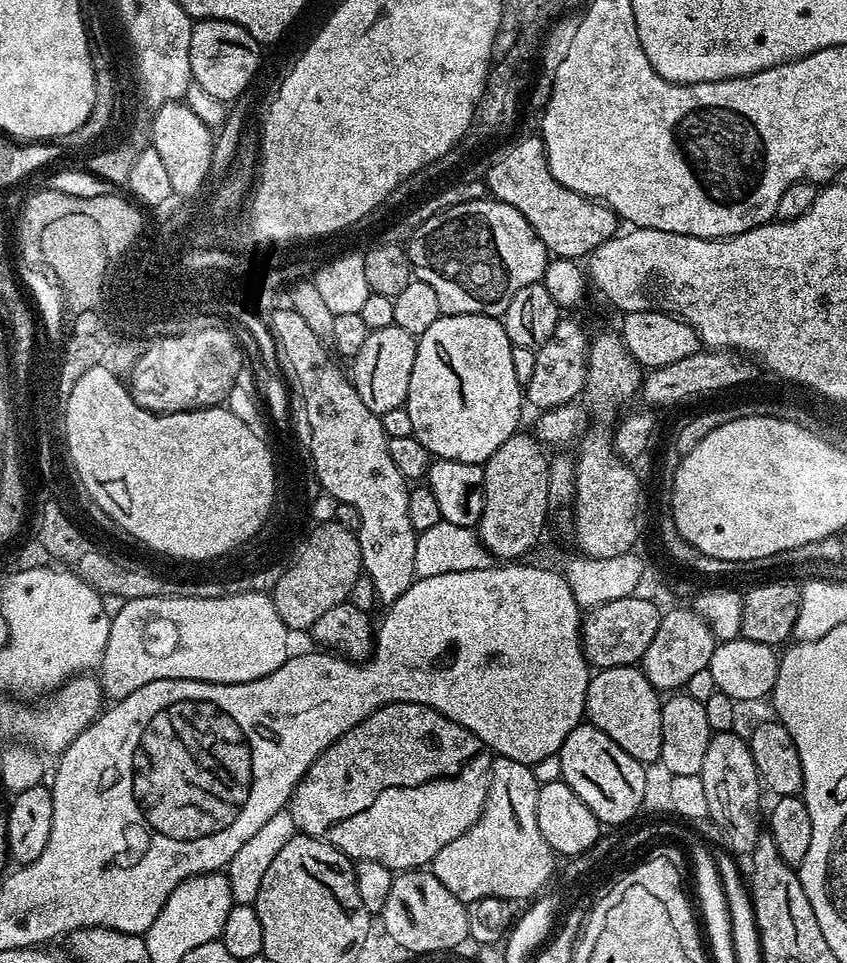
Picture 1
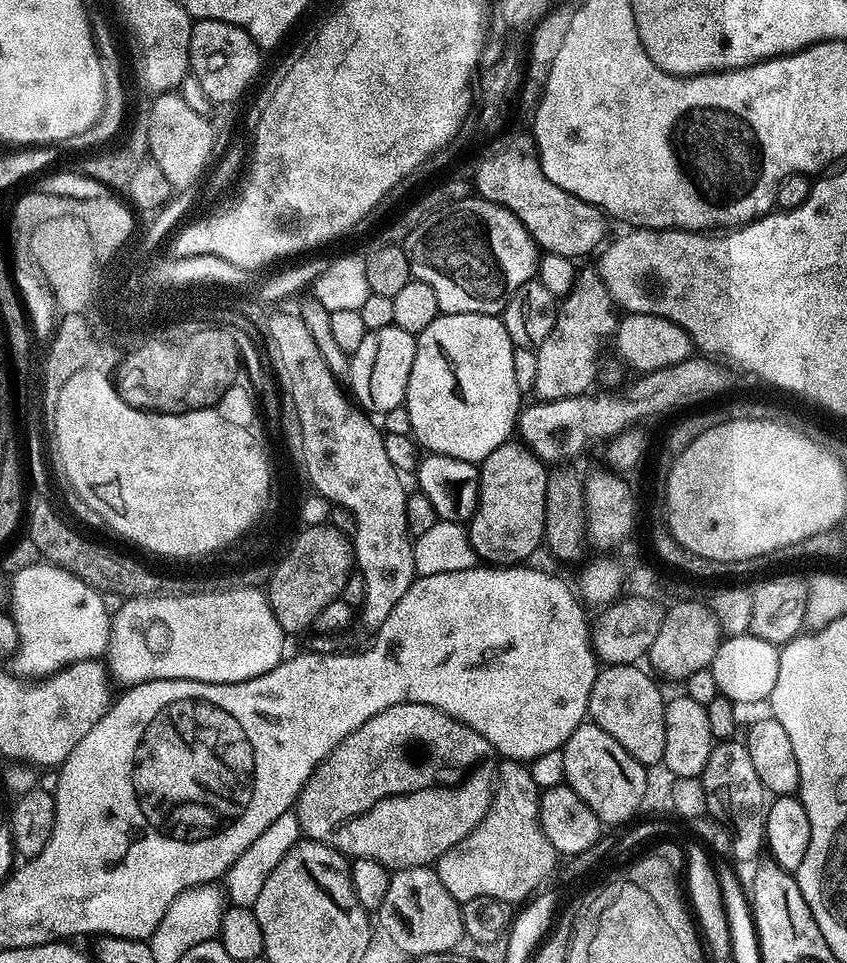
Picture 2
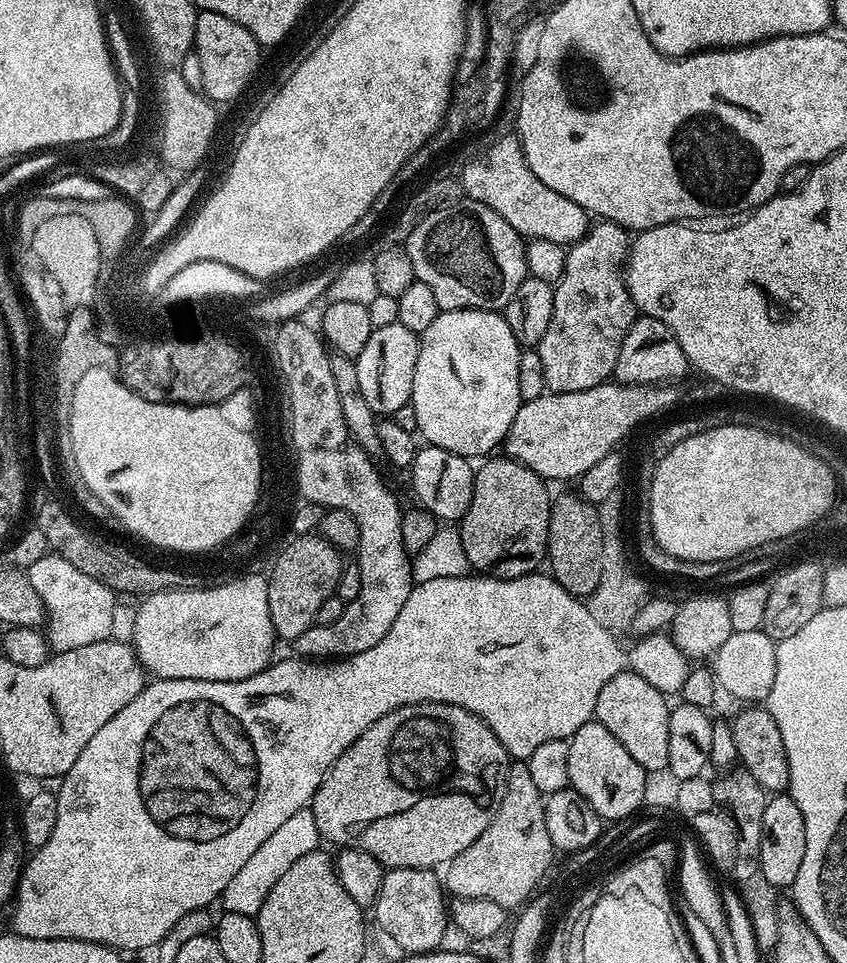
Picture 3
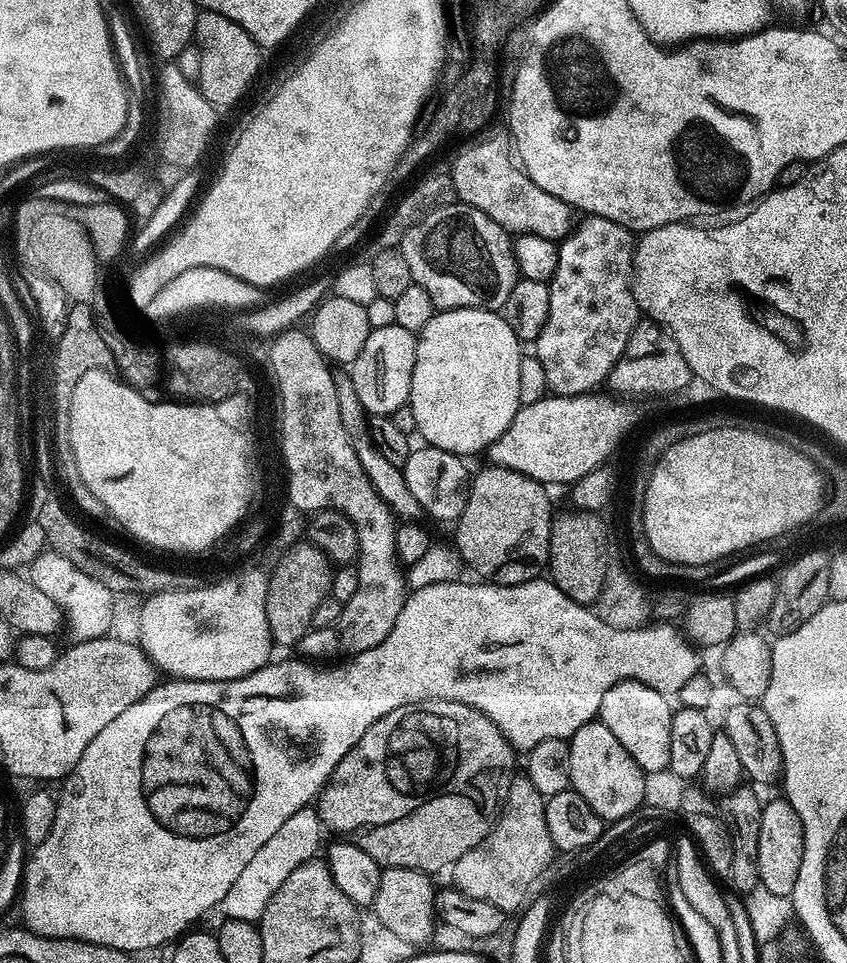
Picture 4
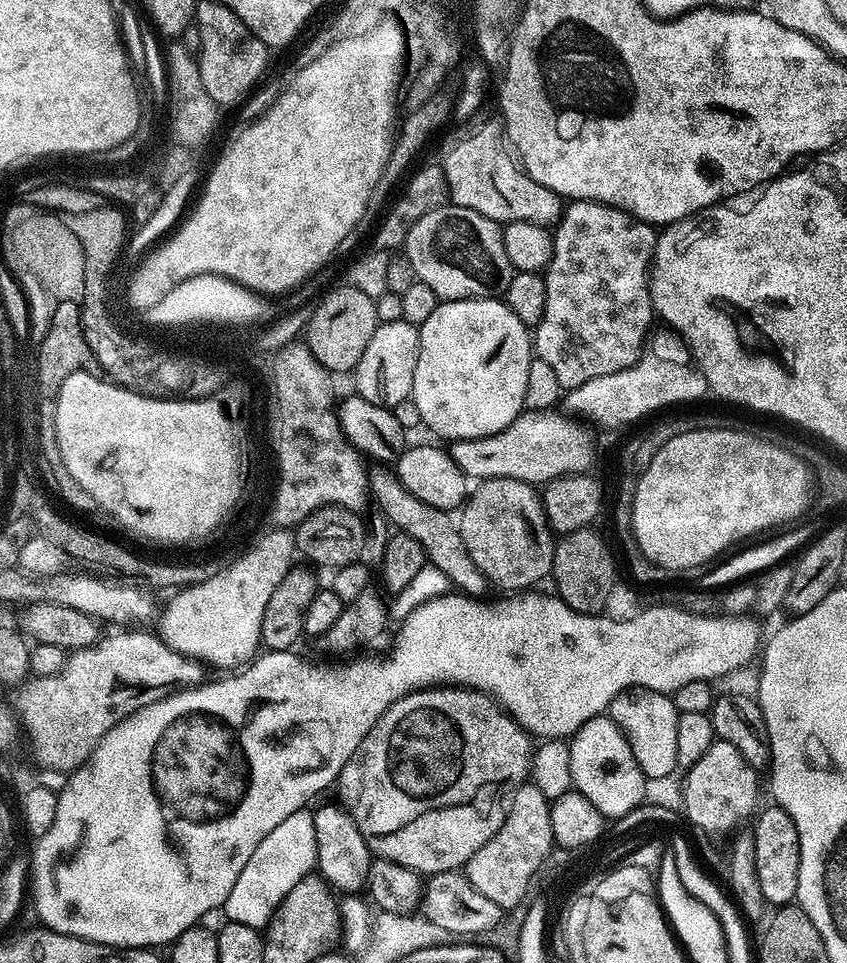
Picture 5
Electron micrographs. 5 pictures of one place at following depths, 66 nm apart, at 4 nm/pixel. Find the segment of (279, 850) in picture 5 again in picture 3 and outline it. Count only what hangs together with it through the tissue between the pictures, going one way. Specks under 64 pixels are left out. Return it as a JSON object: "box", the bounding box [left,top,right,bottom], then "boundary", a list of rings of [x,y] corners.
{"box":[222,807,322,918],"boundary":[[[311,807],[298,810],[298,814],[286,818],[286,822],[282,822],[282,826],[278,826],[278,830],[274,830],[274,834],[270,834],[270,838],[266,838],[258,850],[254,850],[254,855],[243,864],[242,870],[230,878],[230,886],[226,886],[222,897],[223,911],[253,918],[257,916],[262,910],[262,902],[266,902],[266,894],[274,890],[274,882],[278,882],[278,878],[282,878],[282,874],[286,874],[286,870],[290,870],[290,866],[294,866],[302,854],[317,851],[321,844],[322,837]]]}

